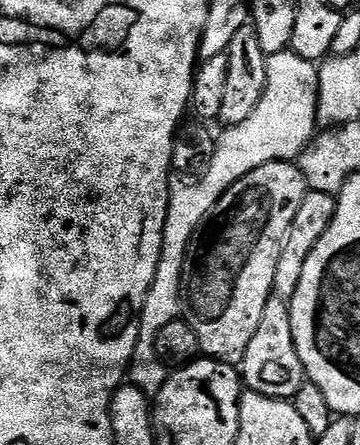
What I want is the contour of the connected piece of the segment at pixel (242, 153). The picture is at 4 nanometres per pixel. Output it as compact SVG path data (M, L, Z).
M290 51L270 54L267 59L265 95L261 95L261 103L257 103L257 107L253 110L253 115L249 115L249 119L245 119L245 123L228 125L222 130L223 134L218 134L215 150L213 151L213 163L209 163L209 167L203 173L198 174L194 179L188 180L191 181L188 185L183 181L179 181L183 179L172 180L171 194L167 204L161 259L157 267L157 275L149 287L149 295L145 299L145 307L139 316L137 347L133 351L129 366L130 384L138 387L142 393L148 395L159 393L163 384L167 382L169 369L159 357L155 344L157 343L157 335L161 335L161 327L165 327L165 323L173 323L180 316L181 298L183 296L183 264L187 258L187 248L191 246L191 240L194 239L199 226L210 217L215 210L216 203L221 199L221 195L225 195L225 191L229 191L229 187L233 183L237 183L237 179L249 175L249 171L253 171L257 167L265 167L265 163L273 163L274 161L294 162L303 154L303 150L311 144L317 133L315 116L317 115L318 106L319 71L316 62L301 59L301 55Z

